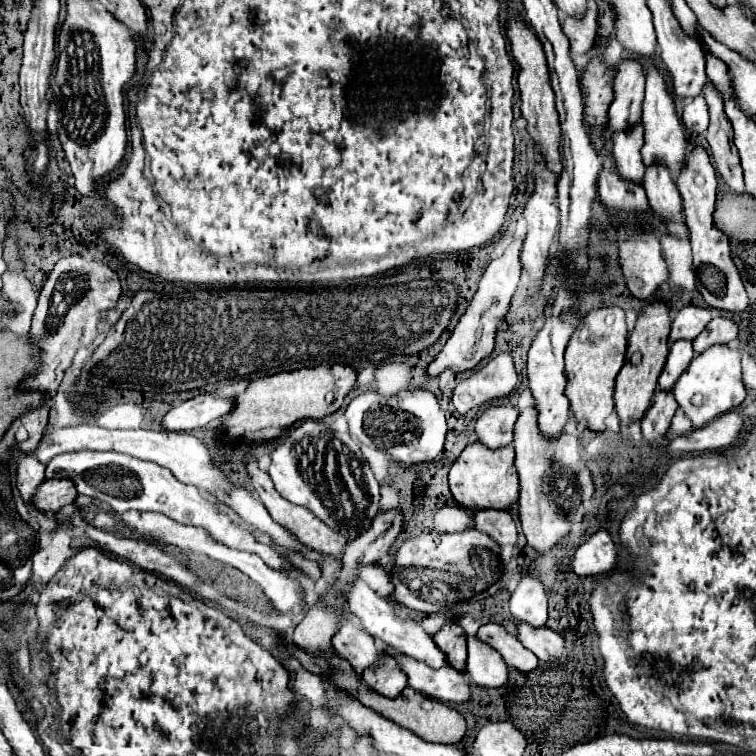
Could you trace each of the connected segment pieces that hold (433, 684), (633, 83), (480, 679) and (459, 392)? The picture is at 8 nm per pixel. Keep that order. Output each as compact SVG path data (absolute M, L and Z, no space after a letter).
M380 645L384 653L392 655L398 661L398 667L406 673L408 677L408 687L414 691L420 691L422 695L428 695L436 701L442 703L466 703L470 699L470 687L468 679L458 673L452 667L440 667L432 669L416 659L410 659L408 655L396 653L388 645Z
M626 59L618 65L614 77L614 99L608 107L606 133L630 129L640 123L644 99L644 71L634 59Z
M474 635L466 637L466 673L478 687L502 687L508 681L508 667L500 653Z
M500 353L490 359L482 369L476 369L468 379L460 381L454 389L452 403L458 413L468 413L472 407L488 403L492 399L508 397L518 377L510 355Z

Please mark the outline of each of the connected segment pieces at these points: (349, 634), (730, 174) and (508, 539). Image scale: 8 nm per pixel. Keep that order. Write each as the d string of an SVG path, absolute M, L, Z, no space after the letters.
M352 619L342 621L332 641L338 657L348 661L358 673L376 667L378 659L382 657L382 653L376 649L376 641L364 629L360 629Z
M710 81L704 83L702 97L706 99L710 111L710 125L706 131L706 139L710 143L714 167L720 173L720 177L730 185L730 189L742 193L744 175L738 159L738 149L734 145L734 129L728 115L724 113L724 99Z
M484 509L474 513L474 529L488 533L498 545L516 545L518 531L508 511Z

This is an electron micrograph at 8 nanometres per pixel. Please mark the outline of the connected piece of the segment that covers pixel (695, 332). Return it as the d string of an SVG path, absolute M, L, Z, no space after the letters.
M682 307L680 313L676 315L676 319L672 321L672 329L670 329L670 337L668 343L674 343L678 339L696 339L704 327L708 325L708 321L712 319L712 311L704 309L704 307Z

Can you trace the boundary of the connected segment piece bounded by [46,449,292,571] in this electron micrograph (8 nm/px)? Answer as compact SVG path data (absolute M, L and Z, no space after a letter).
M86 449L86 451L74 451L74 453L64 453L64 455L54 457L46 465L46 477L72 479L72 483L80 495L86 495L86 497L92 497L98 501L106 501L118 513L128 511L128 509L160 511L182 525L194 525L194 527L208 531L208 535L212 539L216 539L218 543L260 555L264 559L264 563L268 563L270 567L292 571L290 563L272 545L258 541L246 527L240 527L228 515L218 513L214 503L208 499L208 491L194 487L194 485L180 483L168 469L164 469L156 463L142 461L142 459L136 459L136 457L130 457L124 453L116 453L116 451Z

